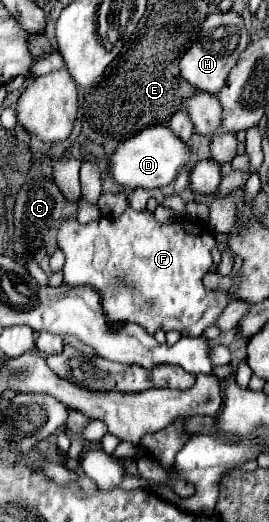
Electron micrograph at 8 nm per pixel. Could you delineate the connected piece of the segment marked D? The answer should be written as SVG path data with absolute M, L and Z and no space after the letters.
M154 125L118 143L114 153L110 155L110 177L126 191L158 189L170 185L176 179L180 169L186 165L188 157L190 157L188 147L170 131L170 127Z

